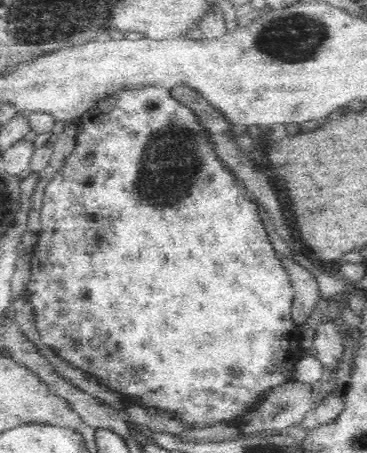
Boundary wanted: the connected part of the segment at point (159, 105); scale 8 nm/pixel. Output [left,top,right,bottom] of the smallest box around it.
[25,86,303,430]

